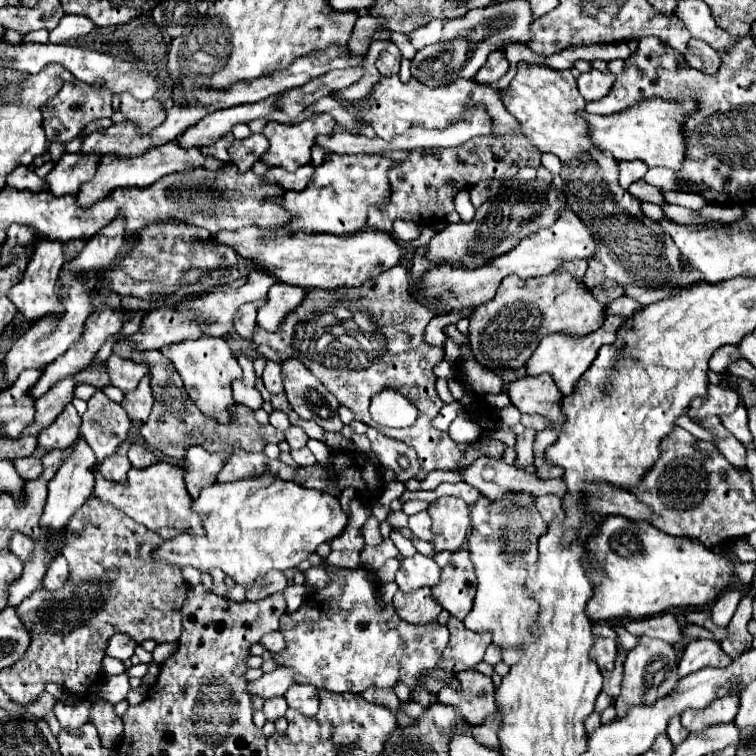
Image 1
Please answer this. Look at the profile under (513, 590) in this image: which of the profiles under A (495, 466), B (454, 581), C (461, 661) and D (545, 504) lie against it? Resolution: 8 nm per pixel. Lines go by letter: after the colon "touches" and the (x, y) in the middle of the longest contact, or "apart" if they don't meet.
A: touches (506, 494)
B: touches (476, 579)
C: touches (476, 631)
D: touches (538, 512)

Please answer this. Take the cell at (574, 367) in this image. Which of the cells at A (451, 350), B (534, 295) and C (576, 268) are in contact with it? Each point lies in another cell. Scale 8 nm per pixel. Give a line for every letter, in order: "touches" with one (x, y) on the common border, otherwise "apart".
A: apart
B: touches (564, 335)
C: apart

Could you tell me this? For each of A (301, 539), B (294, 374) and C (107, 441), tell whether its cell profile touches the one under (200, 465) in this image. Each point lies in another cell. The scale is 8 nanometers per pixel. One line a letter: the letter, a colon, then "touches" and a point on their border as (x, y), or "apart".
A: touches (202, 490)
B: apart
C: apart

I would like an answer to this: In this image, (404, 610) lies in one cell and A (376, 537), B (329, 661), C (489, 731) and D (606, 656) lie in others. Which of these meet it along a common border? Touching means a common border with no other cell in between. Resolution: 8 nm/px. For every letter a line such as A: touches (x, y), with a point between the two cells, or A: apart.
A: apart
B: touches (407, 621)
C: apart
D: apart

